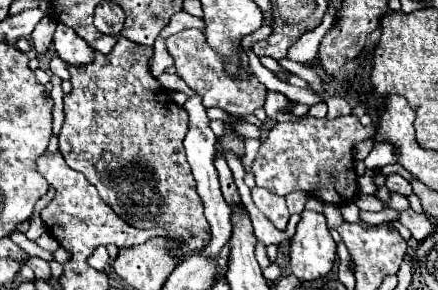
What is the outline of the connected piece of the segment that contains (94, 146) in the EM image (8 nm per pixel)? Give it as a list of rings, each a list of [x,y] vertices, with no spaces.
[[[119,37],[109,55],[95,53],[95,61],[85,67],[69,65],[73,91],[63,99],[65,121],[59,133],[59,151],[71,169],[83,173],[97,187],[101,199],[121,219],[139,229],[145,221],[165,227],[167,239],[183,247],[175,255],[185,255],[209,243],[209,223],[203,217],[203,203],[183,149],[189,115],[151,75],[151,55],[153,47]]]

